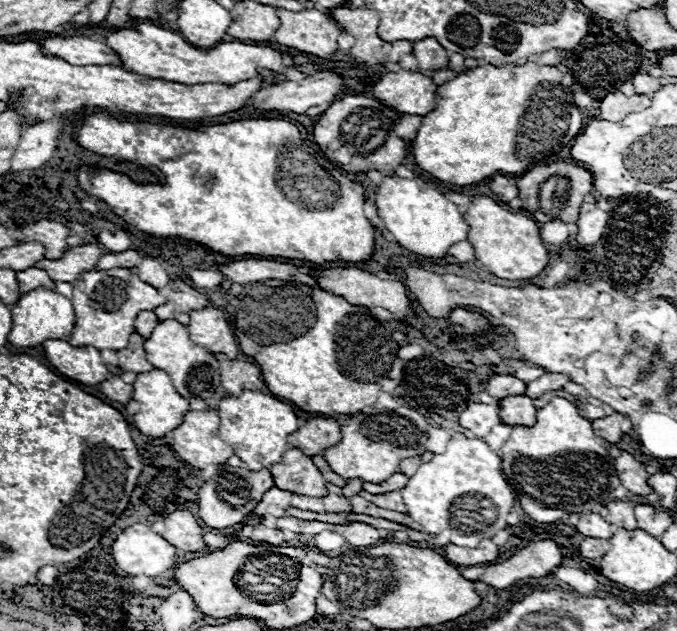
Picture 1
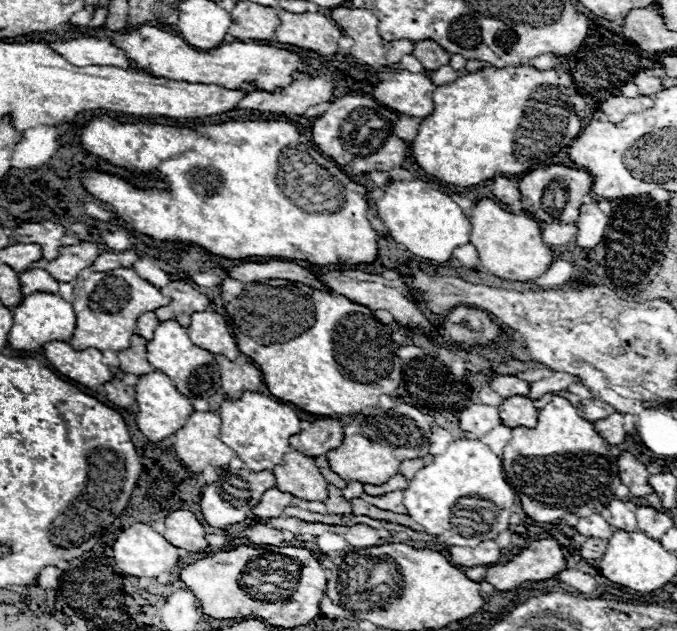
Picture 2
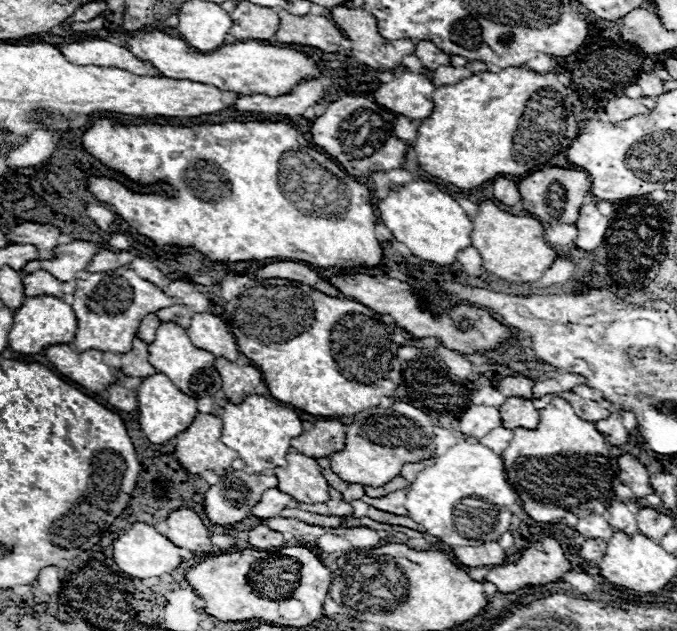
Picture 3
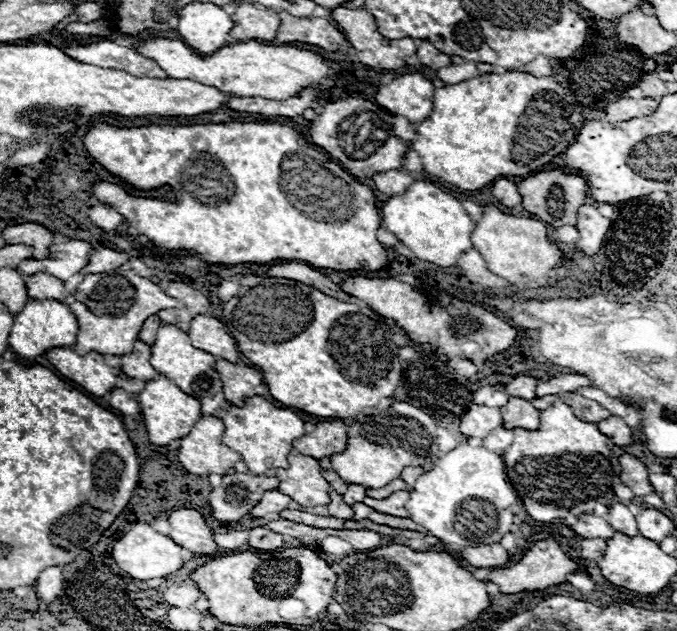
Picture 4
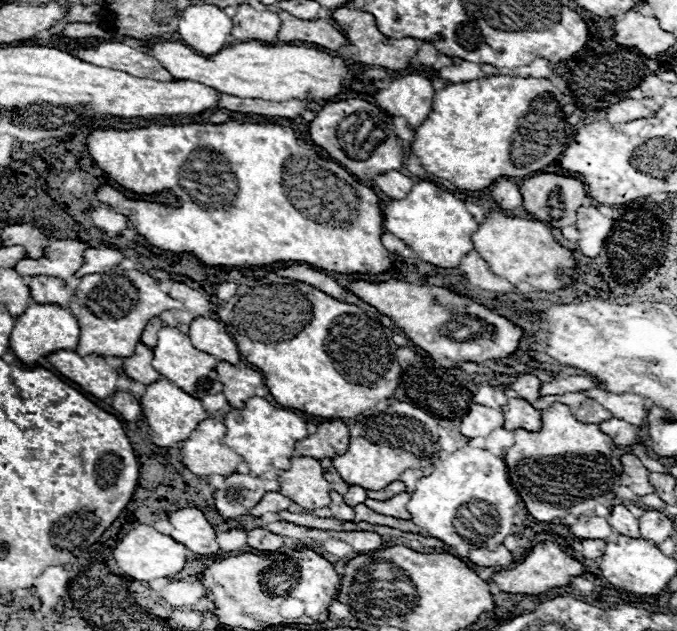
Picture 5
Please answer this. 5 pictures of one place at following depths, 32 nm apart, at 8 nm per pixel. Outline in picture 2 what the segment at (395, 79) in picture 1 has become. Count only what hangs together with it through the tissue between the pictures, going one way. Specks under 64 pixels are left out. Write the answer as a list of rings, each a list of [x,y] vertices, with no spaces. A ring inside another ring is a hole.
[[[400,70],[392,74],[390,80],[382,80],[376,84],[374,98],[394,112],[426,118],[434,110],[434,90],[436,86],[426,74]]]

